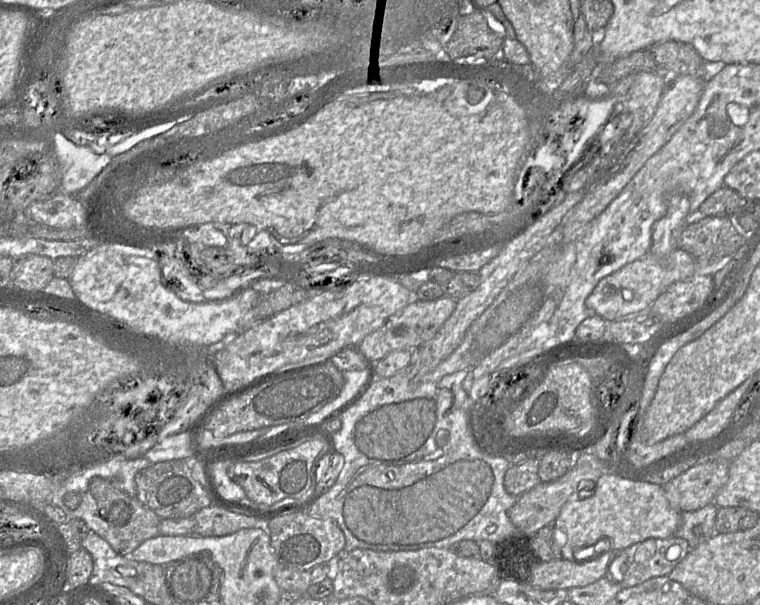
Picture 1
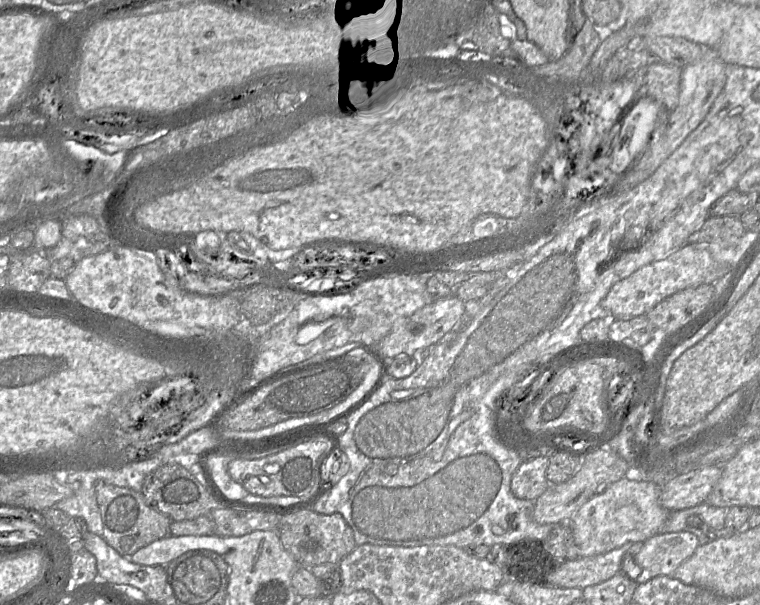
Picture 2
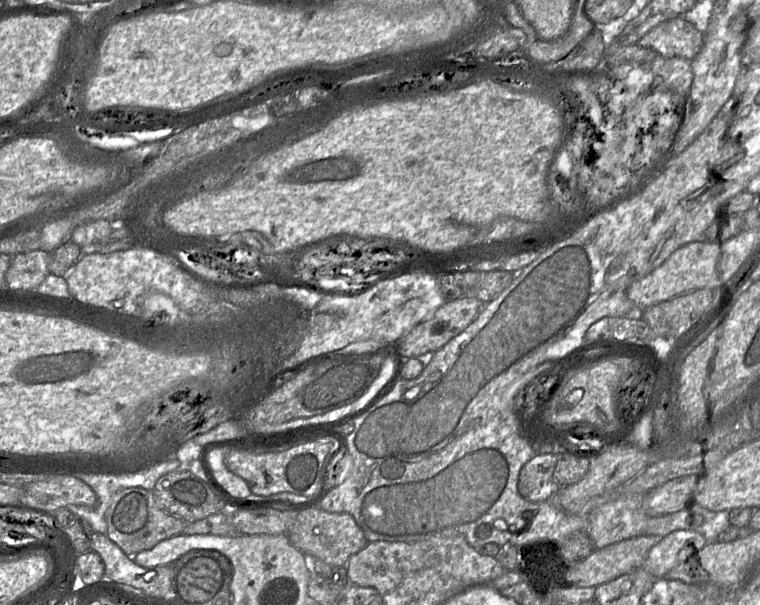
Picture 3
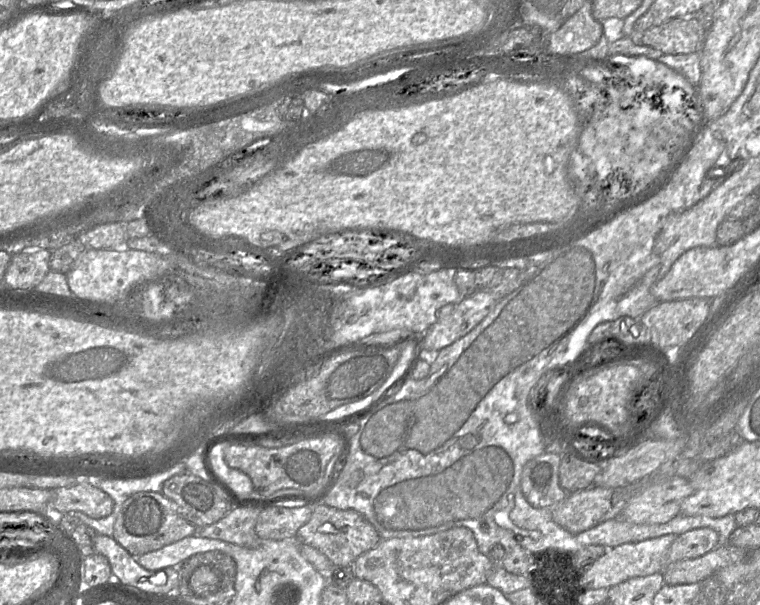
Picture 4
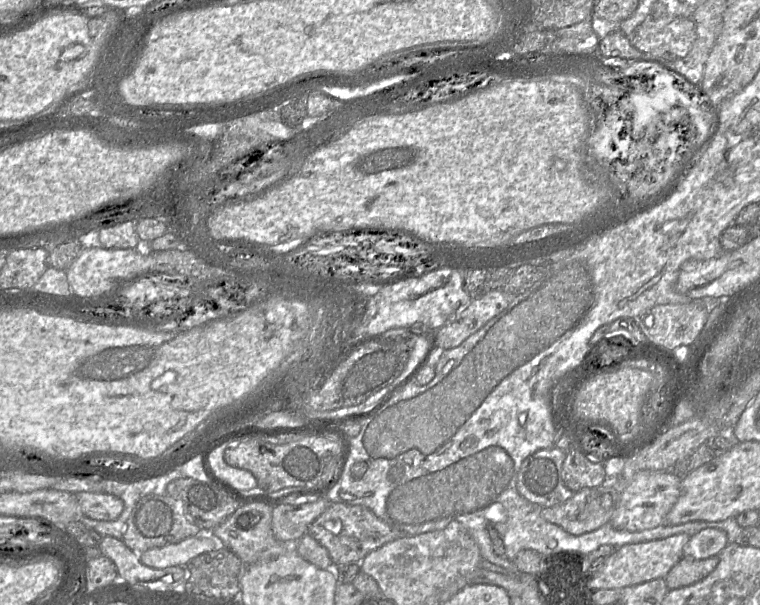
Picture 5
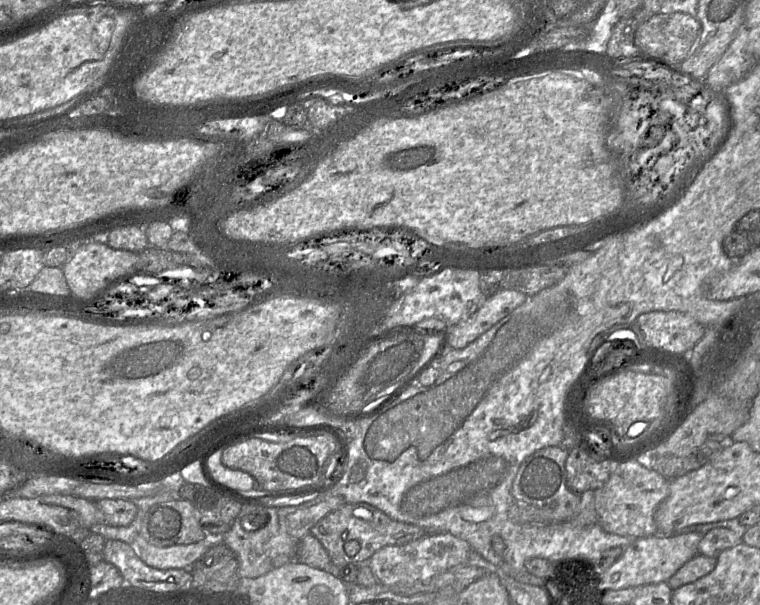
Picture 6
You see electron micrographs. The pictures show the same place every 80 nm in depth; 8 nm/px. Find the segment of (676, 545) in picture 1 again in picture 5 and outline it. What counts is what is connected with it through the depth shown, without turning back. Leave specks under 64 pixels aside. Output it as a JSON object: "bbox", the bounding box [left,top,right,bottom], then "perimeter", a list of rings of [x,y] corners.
{"bbox":[683,528,728,558],"perimeter":[[[706,528],[691,536],[684,546],[683,557],[709,558],[718,555],[728,544],[726,532],[717,528]]]}

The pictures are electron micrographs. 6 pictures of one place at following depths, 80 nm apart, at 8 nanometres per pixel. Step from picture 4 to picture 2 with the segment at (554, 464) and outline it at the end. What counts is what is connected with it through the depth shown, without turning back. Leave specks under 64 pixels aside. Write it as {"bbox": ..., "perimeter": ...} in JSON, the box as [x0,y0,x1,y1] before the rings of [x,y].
{"bbox":[511,457,551,500],"perimeter":[[[549,457],[525,460],[511,478],[511,492],[519,499],[536,500],[551,485],[546,478]]]}

